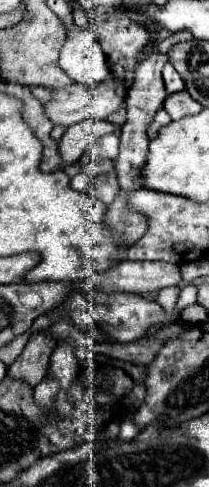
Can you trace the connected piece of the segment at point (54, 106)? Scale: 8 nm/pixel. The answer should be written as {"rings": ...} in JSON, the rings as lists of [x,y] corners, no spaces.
{"rings":[[[110,75],[104,83],[100,83],[100,87],[86,87],[82,83],[72,83],[68,87],[62,87],[62,89],[56,89],[54,95],[52,95],[52,101],[44,105],[46,109],[46,115],[52,119],[54,125],[64,125],[64,127],[70,127],[78,121],[84,121],[84,119],[108,119],[112,113],[116,113],[122,103],[126,101],[126,81],[120,79],[120,77],[114,77]]]}

